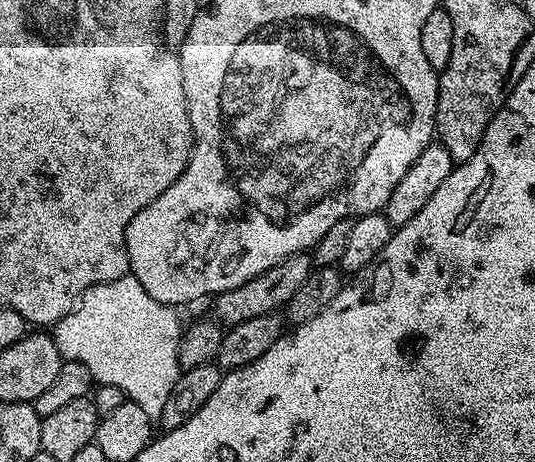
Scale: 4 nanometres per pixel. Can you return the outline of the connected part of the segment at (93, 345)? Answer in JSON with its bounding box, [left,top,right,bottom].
[52,275,184,419]

